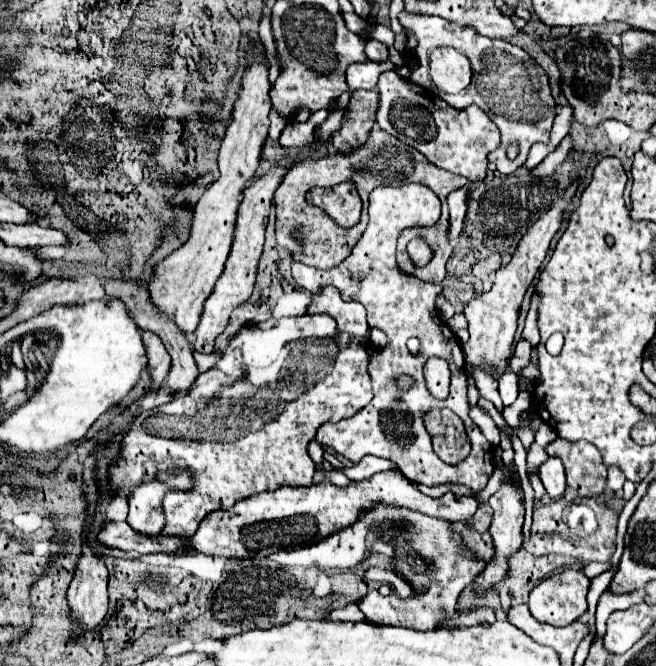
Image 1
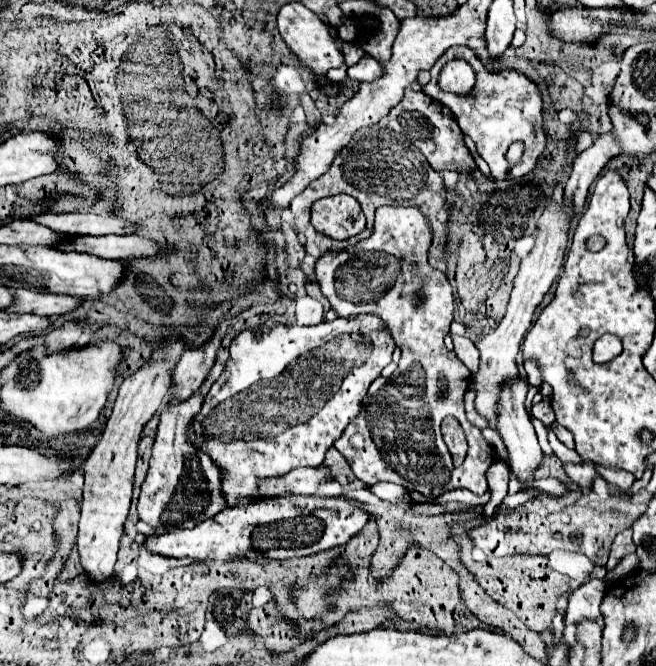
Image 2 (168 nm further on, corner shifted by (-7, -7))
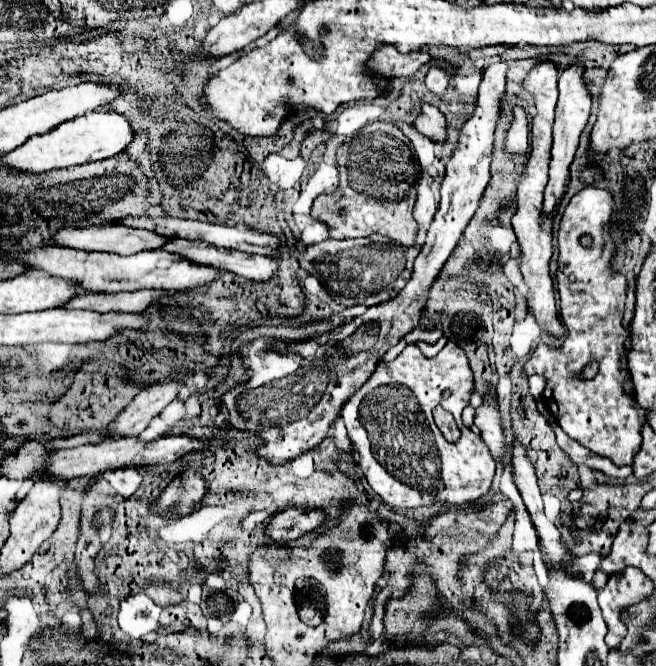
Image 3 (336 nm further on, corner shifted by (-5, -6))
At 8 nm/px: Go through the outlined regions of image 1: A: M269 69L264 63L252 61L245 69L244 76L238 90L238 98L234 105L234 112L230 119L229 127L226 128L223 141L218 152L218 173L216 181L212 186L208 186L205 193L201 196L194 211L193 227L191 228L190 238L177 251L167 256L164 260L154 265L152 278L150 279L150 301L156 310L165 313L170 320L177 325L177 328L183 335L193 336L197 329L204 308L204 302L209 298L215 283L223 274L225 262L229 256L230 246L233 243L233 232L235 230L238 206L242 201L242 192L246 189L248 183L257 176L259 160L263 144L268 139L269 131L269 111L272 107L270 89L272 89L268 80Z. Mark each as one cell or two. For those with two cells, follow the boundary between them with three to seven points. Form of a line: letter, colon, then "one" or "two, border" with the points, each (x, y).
A: one

